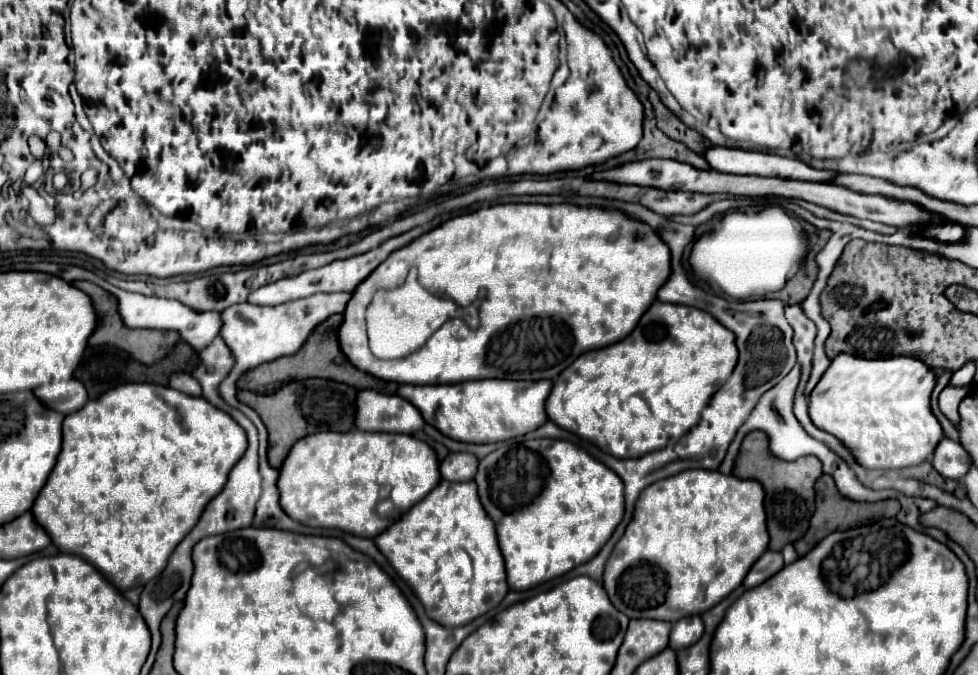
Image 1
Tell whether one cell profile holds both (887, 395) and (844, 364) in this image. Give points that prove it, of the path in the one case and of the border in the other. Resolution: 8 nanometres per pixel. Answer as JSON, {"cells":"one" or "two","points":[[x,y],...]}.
{"cells":"one","points":[[871,375]]}

